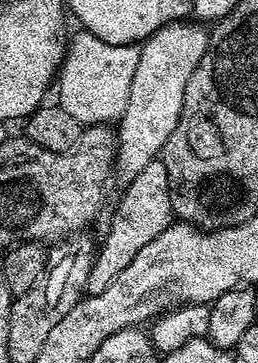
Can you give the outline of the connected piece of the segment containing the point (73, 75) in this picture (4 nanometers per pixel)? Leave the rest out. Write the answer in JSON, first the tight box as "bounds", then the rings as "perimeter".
{"bounds":[56,30,137,126],"perimeter":[[[78,30],[75,36],[73,33],[69,37],[66,59],[56,77],[57,103],[84,126],[113,125],[122,119],[128,106],[128,90],[132,90],[132,74],[136,74],[137,61],[135,45],[109,44],[96,38],[96,34]]]}

